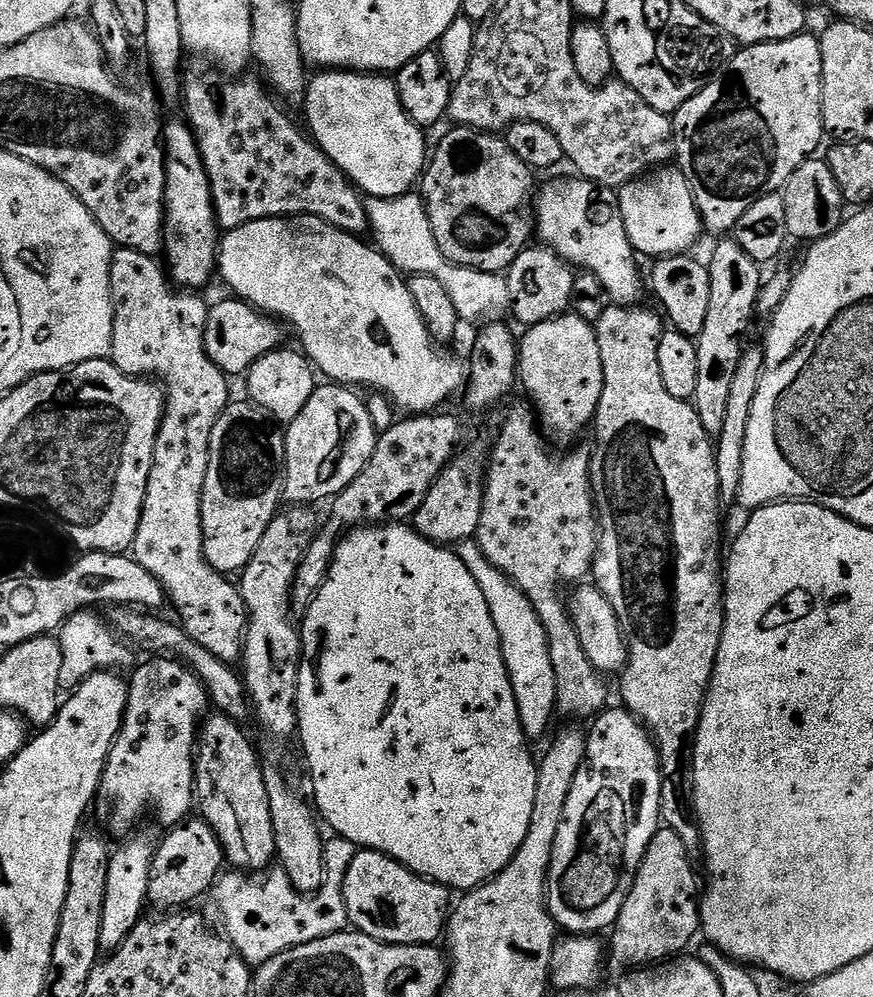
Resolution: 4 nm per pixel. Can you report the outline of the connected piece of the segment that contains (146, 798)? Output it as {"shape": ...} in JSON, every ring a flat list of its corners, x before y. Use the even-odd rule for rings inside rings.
{"shape":[[148,658,148,661,137,670,128,680,128,709,124,715,124,724,120,727,120,733,116,739,116,744,110,750,108,755,108,764,104,767,104,777,100,780,99,795,104,796,104,800,112,809,108,812,108,828,114,835,124,838,133,831,132,827,143,818,147,812,153,812,156,820,160,824,165,824,165,829,171,830,178,824,183,824,185,820,193,815,196,798,196,749,198,747,198,733,202,727,202,721,209,711,210,701,208,698,208,689,205,688,203,681,196,676,196,673,188,667,187,664,175,658]]}

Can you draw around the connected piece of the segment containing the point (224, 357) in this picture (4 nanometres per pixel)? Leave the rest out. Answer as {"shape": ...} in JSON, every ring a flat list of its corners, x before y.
{"shape":[[239,298,213,303,208,313,208,325,204,335,208,356,229,377,247,373,248,369,266,354,277,351,284,340,285,329,273,317,262,314,259,308,245,304]]}

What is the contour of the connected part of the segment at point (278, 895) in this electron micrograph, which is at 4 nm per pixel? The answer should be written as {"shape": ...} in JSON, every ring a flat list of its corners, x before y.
{"shape":[[333,835,331,839,324,846,324,885,314,894,298,891,279,866,251,874,228,870,217,879,210,896,216,899,216,908,224,919,223,931,228,941,248,965,265,964,286,950,306,946,306,942,338,934,349,927,344,883,358,849,344,836]]}

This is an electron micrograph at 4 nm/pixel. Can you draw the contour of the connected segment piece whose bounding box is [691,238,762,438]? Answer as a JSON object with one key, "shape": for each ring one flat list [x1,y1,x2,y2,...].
{"shape":[[724,238,712,252,708,264,710,274,710,310,706,316,706,326,696,340,698,350,698,390,693,394,691,403,696,409,702,426,706,426,709,436,715,438,722,434,722,422,726,418,726,406,730,399,730,386,734,383,734,374,738,362,746,347,744,331,748,328,752,316,757,315,756,300,762,291,760,280,761,265,735,238]]}

